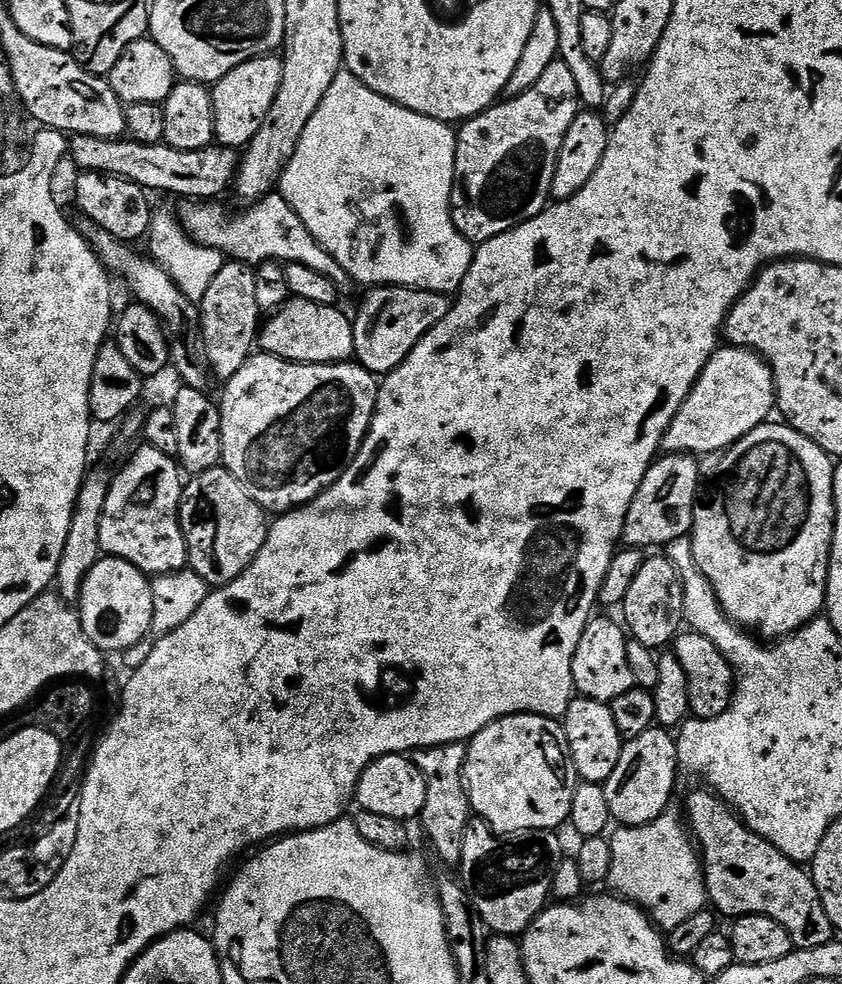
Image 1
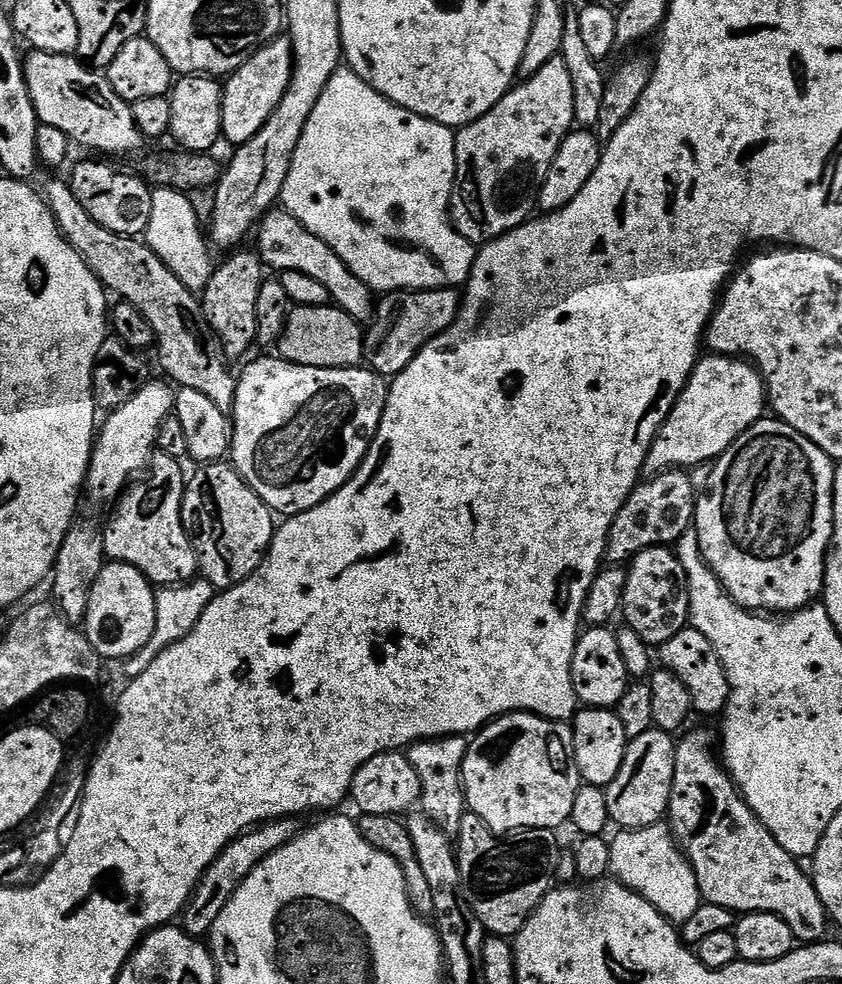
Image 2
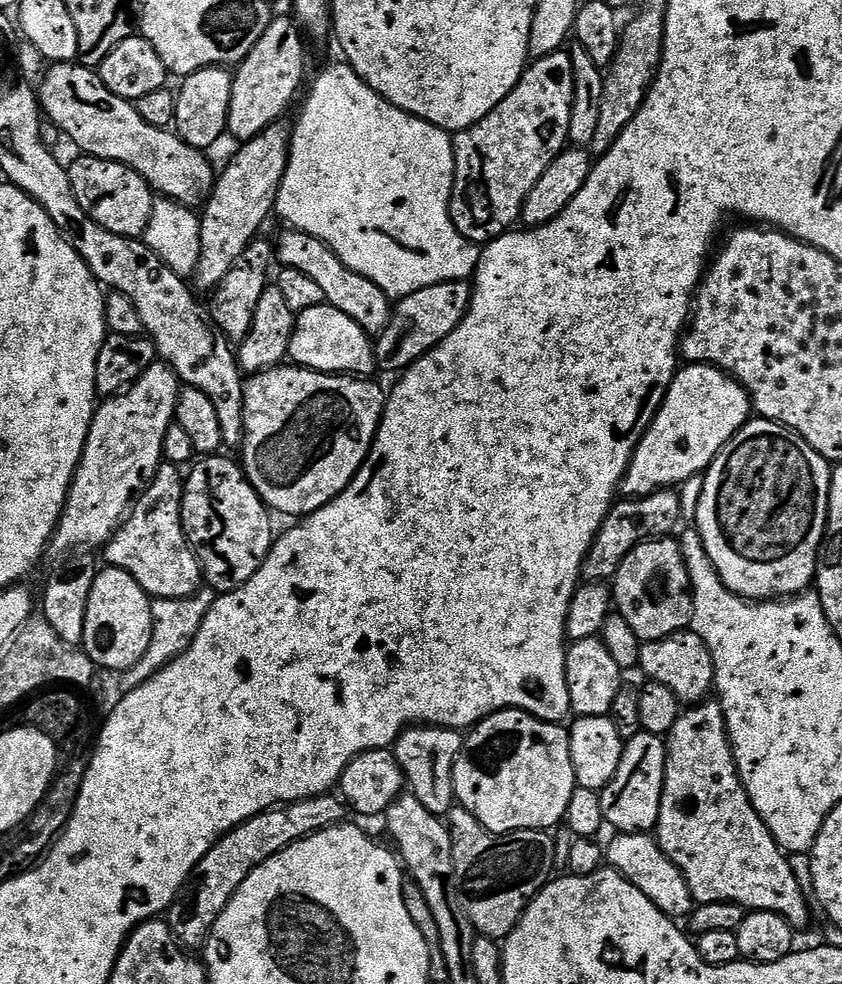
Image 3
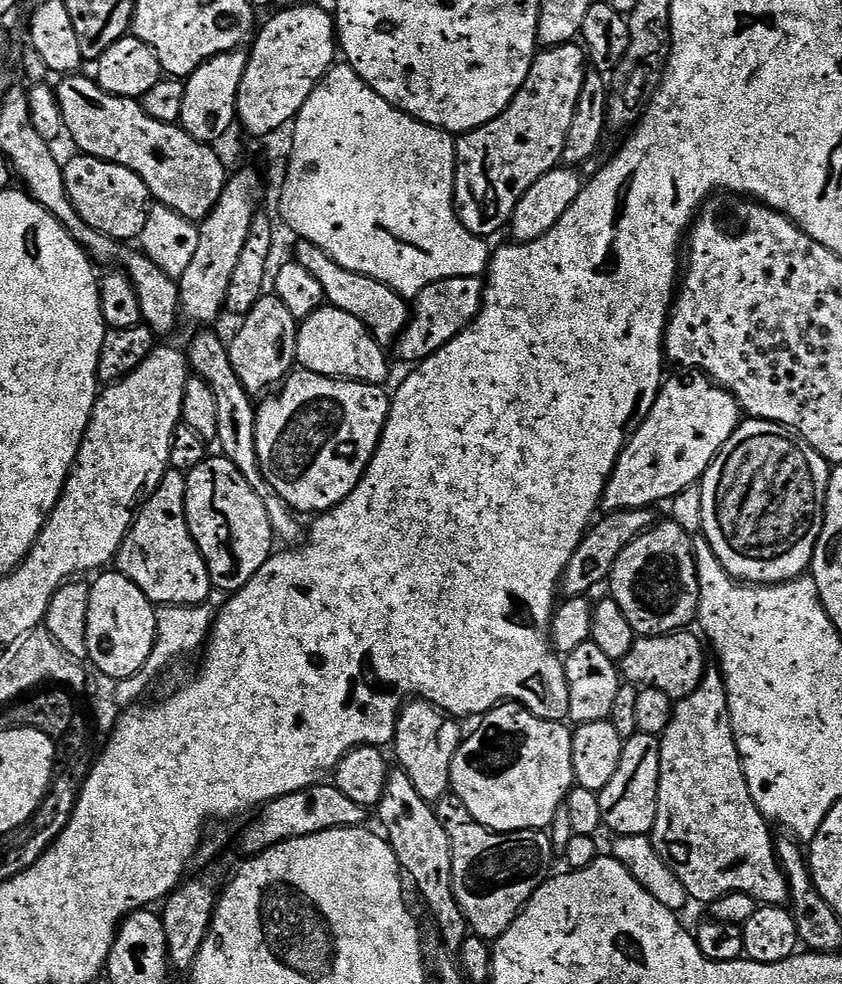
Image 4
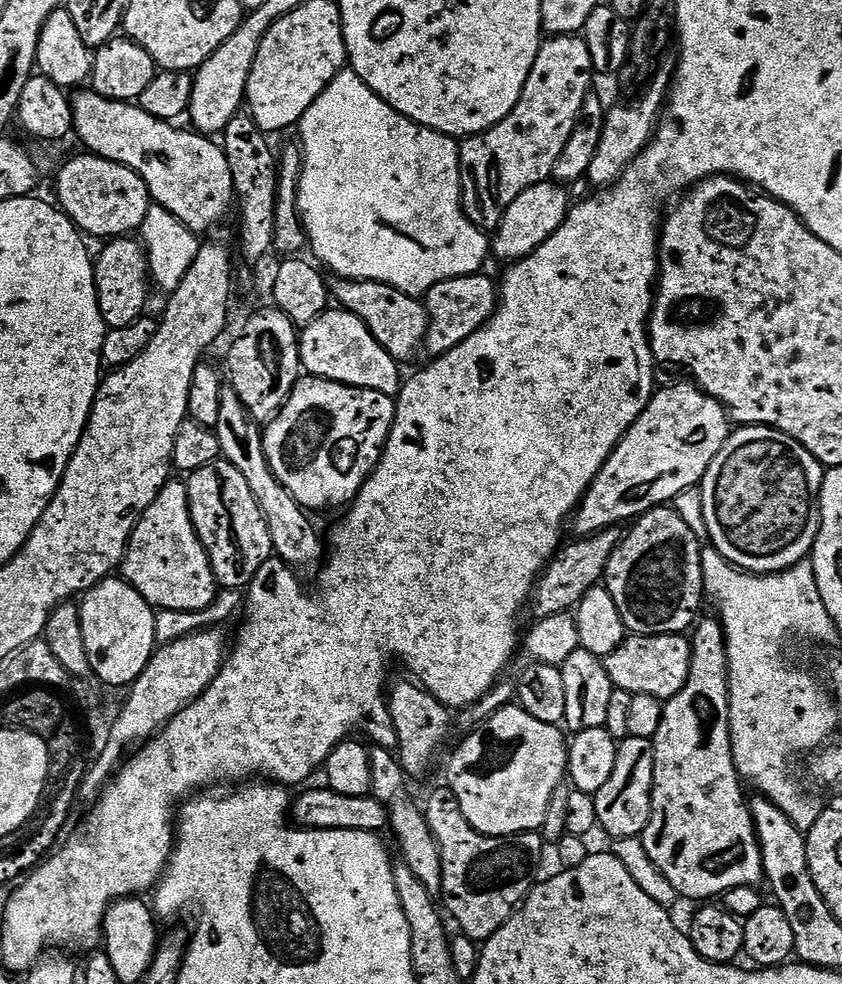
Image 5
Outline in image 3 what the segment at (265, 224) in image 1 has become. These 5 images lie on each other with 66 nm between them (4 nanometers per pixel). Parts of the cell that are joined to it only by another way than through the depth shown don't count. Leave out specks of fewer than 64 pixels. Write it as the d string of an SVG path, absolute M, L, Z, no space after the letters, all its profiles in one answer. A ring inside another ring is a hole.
M295 230L285 233L280 244L278 240L278 260L281 260L279 263L283 267L302 270L302 274L307 274L312 281L318 282L318 286L322 286L325 301L342 310L342 314L350 314L350 318L354 318L354 322L358 322L362 330L369 334L379 334L386 330L392 317L393 305L390 303L390 297L381 288L374 286L370 278L354 274L354 270L346 267L325 244L318 242L318 238Z

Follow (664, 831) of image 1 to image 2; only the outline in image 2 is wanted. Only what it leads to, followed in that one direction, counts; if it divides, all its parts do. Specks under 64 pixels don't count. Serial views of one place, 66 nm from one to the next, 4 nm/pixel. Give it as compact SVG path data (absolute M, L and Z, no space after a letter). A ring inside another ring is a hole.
M667 823L651 824L649 828L629 828L620 830L615 833L616 837L610 840L610 873L620 883L625 884L631 892L636 892L642 898L646 898L646 902L650 902L650 906L654 906L659 912L665 916L667 920L679 926L686 922L686 918L694 915L694 910L698 910L698 906L702 902L700 891L698 890L698 878L694 878L694 870L690 866L690 862L684 853L680 850L672 836L672 830Z

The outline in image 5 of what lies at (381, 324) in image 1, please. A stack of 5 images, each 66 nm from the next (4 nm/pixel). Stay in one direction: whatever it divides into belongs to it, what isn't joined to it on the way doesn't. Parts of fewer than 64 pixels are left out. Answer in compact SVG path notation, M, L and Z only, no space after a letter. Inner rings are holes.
M477 274L475 276L459 276L446 282L438 282L423 297L422 303L428 311L428 332L424 336L423 351L435 358L454 350L470 334L474 334L496 312L498 303L498 284L494 279Z

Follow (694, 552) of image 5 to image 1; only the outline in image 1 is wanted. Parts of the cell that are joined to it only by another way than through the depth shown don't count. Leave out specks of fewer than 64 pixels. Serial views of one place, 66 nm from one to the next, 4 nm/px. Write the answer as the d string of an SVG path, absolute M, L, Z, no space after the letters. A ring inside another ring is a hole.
M652 554L645 559L642 570L638 570L630 590L626 590L622 611L625 620L623 623L631 639L642 642L642 646L664 650L680 635L685 627L682 578L678 578L678 570L674 570L667 555Z

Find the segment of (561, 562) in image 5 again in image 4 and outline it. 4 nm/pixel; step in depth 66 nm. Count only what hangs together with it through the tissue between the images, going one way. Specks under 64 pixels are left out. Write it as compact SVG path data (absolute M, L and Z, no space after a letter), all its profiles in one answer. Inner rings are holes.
M628 508L624 512L607 513L603 517L605 520L603 518L597 519L582 538L574 558L564 571L563 595L568 598L588 596L591 593L591 588L598 587L603 580L605 583L612 575L612 567L618 554L622 554L622 550L626 550L626 546L630 546L630 542L634 542L634 538L650 531L658 522L658 516L655 516L654 513L652 508Z

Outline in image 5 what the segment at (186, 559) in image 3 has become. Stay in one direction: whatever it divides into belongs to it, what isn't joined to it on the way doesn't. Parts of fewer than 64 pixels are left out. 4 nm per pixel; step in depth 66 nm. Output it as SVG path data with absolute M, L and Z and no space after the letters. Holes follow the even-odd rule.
M169 479L158 498L150 502L134 526L122 565L123 579L156 610L197 612L214 602L218 585L206 550L194 530L188 505L188 486L183 479Z

